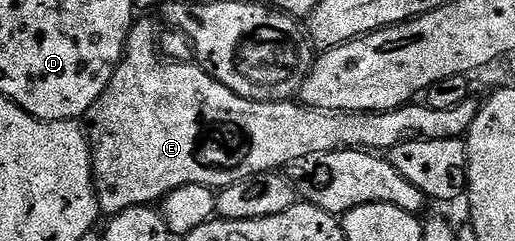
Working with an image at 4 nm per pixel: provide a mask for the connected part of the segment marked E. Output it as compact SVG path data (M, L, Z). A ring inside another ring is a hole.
M139 19L131 24L130 33L126 35L126 46L122 53L122 58L118 62L118 68L112 74L104 94L100 94L98 101L86 111L84 117L84 131L86 139L90 142L90 161L94 171L94 194L98 199L99 213L106 218L119 216L129 208L153 205L180 186L199 184L200 186L221 190L227 188L230 184L247 180L249 176L261 176L264 172L282 170L285 164L286 167L292 166L300 158L308 158L312 154L337 152L340 148L373 150L375 153L382 154L391 148L400 146L404 142L412 142L413 140L456 140L465 137L466 133L469 132L480 107L479 101L476 102L474 98L468 98L464 102L460 102L460 106L448 106L448 110L432 110L424 102L411 102L391 112L319 112L316 108L307 108L298 102L275 102L269 104L259 100L249 100L243 96L236 95L232 90L228 90L228 86L221 84L215 76L211 76L197 63L177 63L164 58L163 53L160 51L159 30L157 32L154 29L152 21L141 20Z

